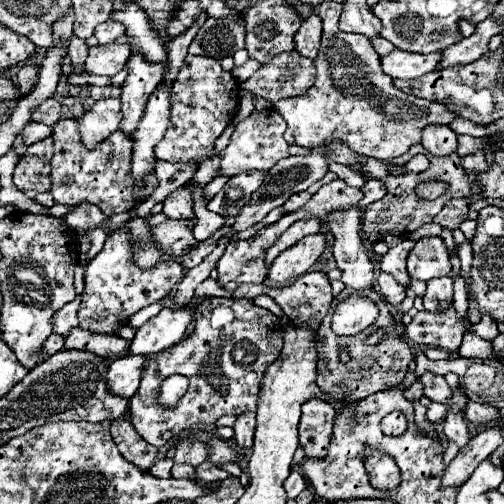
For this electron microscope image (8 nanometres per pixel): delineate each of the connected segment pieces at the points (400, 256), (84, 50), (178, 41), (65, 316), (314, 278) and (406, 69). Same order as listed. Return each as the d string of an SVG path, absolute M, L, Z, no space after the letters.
M406 239L404 242L392 246L380 262L380 270L386 274L392 274L396 278L396 282L402 284L404 288L408 288L408 284L410 284L408 272L406 272L406 258L412 248L414 248L414 242L411 239Z
M72 36L70 40L70 46L68 46L68 54L72 56L72 64L76 64L76 74L84 70L84 60L88 56L88 46L84 40Z
M202 12L200 20L198 20L192 28L188 28L182 36L170 40L170 44L168 44L168 62L170 62L170 70L168 70L168 74L164 76L164 82L166 82L166 84L172 86L172 82L176 80L176 74L178 74L180 66L184 64L184 58L186 58L186 54L188 54L188 46L190 46L190 42L194 40L198 28L206 22L206 18L208 18L208 16Z
M76 296L76 300L72 300L70 304L66 304L62 310L56 312L54 318L54 332L60 336L68 336L72 328L78 326L78 306L80 306L80 296Z
M308 272L308 274L302 274L296 282L292 282L290 286L266 286L266 284L240 284L238 290L234 292L234 298L254 298L254 296L260 296L260 294L266 294L270 296L282 310L284 314L292 320L292 324L306 324L310 322L312 328L318 326L318 322L326 316L330 304L332 304L332 288L330 288L330 280L326 278L326 274L322 272Z
M394 48L388 56L380 58L384 74L390 78L418 78L436 68L440 60L440 52L434 54L412 54Z

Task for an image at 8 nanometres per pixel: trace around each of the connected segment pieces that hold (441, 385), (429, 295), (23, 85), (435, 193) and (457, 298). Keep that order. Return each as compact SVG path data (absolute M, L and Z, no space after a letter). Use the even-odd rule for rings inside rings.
M426 372L420 382L424 384L424 392L426 396L432 400L432 402L440 402L444 406L450 404L450 398L452 398L452 390L450 386L446 384L446 380L438 374L432 374L432 372Z
M436 278L428 282L424 296L424 308L428 312L442 312L452 306L452 278Z
M24 64L18 70L18 88L22 92L30 92L34 88L34 82L38 80L38 66L34 64Z
M434 182L434 184L419 184L416 188L417 196L422 200L435 200L440 196L440 192L444 192L446 184Z
M462 276L454 278L454 308L458 310L456 314L460 318L464 318L466 310L468 310L468 300L466 300L466 290L464 290L464 278Z

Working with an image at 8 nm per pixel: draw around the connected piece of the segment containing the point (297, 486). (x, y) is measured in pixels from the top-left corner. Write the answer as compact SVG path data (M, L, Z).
M292 470L290 476L284 482L284 488L286 488L288 498L296 498L306 486L308 486L308 482L306 482L306 478L304 478L304 474L300 470Z

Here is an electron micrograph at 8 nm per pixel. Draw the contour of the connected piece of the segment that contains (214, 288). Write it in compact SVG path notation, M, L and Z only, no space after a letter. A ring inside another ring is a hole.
M207 278L204 282L200 283L195 290L195 295L198 297L225 297L232 299L232 293L218 286L216 280Z

